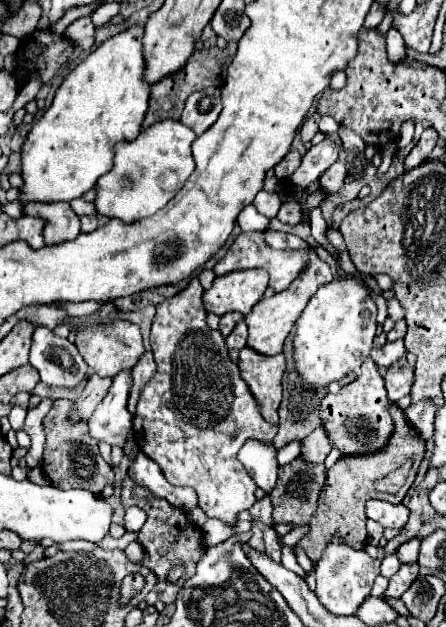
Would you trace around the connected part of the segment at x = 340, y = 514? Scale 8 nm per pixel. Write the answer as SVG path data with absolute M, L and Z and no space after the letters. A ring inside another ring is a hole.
M390 405L390 415L394 419L394 425L396 425L396 431L392 435L392 439L388 441L386 449L384 451L378 451L374 455L366 455L366 457L342 457L338 459L338 463L326 471L326 485L324 485L324 491L320 493L320 499L318 499L318 507L312 515L312 521L310 521L310 531L296 543L296 547L304 549L306 555L312 559L312 561L318 561L326 543L328 543L328 537L332 537L334 533L338 533L350 547L356 547L356 549L364 549L366 547L366 513L364 513L364 505L368 499L382 499L382 501L388 501L388 503L400 503L406 495L406 491L410 489L414 477L416 477L416 471L418 471L418 465L424 457L424 441L416 435L416 431L406 423L402 411L394 405ZM406 461L412 461L412 469L410 469L410 475L408 479L404 481L402 489L394 495L388 495L388 493L380 493L376 491L374 487L374 481L386 477L388 473L396 471L398 467L402 467Z

